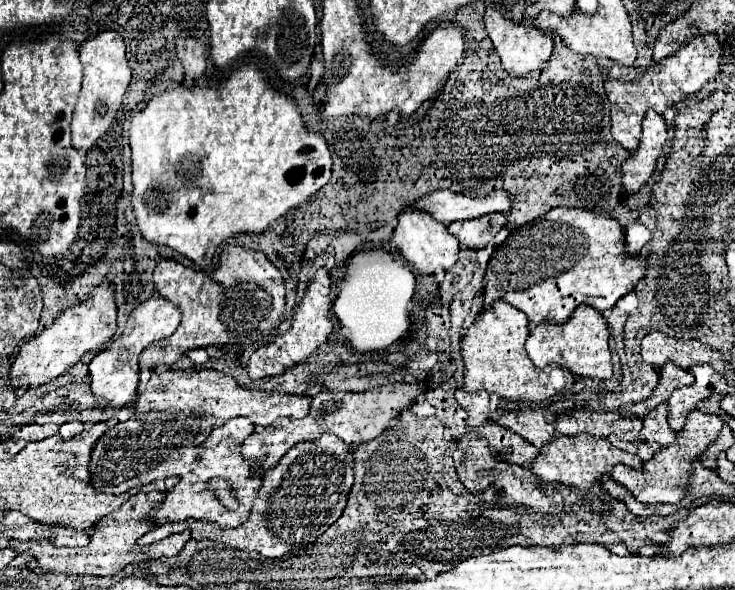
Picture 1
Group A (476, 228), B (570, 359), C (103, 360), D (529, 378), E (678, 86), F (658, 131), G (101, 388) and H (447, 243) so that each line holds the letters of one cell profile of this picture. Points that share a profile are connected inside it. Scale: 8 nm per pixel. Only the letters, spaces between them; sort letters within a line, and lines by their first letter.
A
B
C G
D
E
F
H

